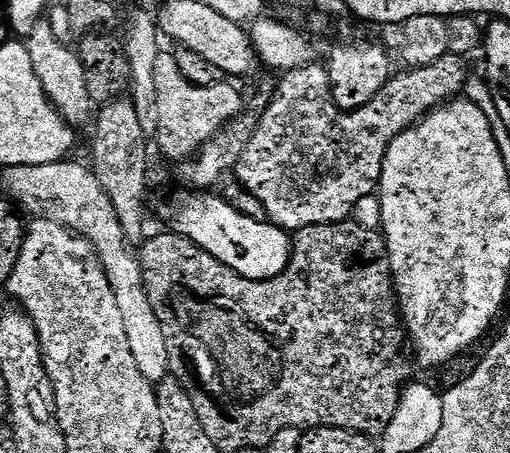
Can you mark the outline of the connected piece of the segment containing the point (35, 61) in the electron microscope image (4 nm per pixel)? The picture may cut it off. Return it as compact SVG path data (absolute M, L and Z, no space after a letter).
M41 19L36 24L36 30L27 38L28 57L32 60L31 72L38 75L48 101L59 111L61 117L72 126L73 130L80 131L83 125L91 126L94 121L94 104L86 89L85 72L75 48L67 49L56 38L52 25L48 19Z

